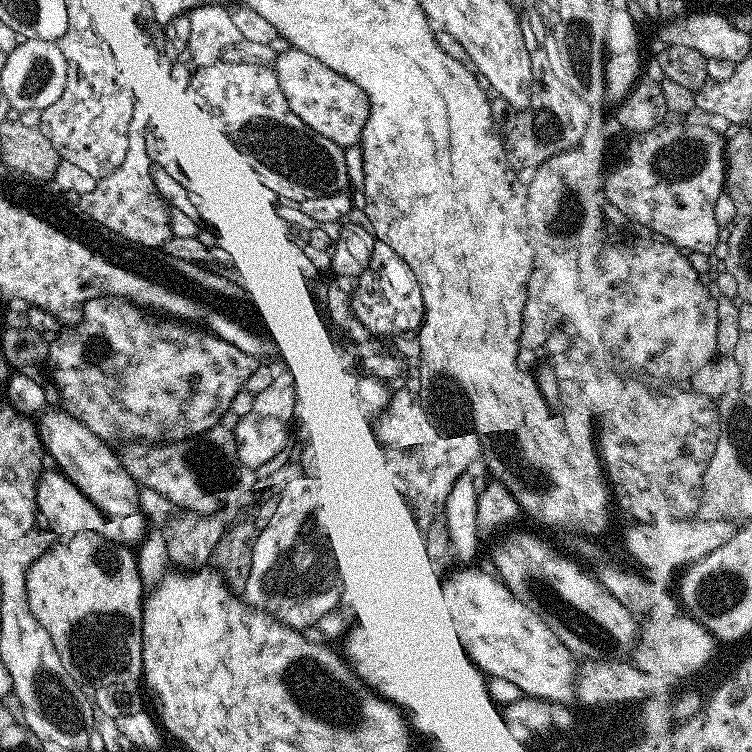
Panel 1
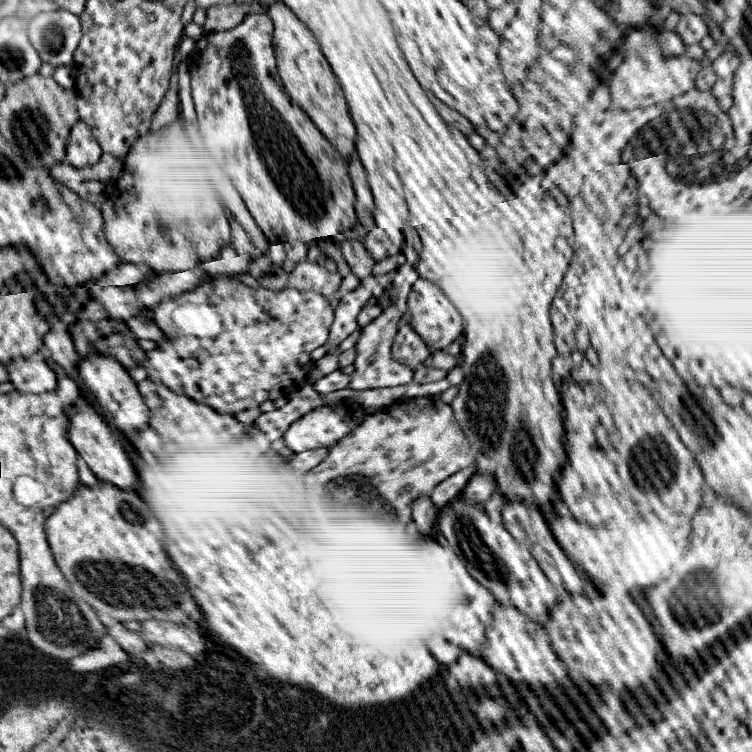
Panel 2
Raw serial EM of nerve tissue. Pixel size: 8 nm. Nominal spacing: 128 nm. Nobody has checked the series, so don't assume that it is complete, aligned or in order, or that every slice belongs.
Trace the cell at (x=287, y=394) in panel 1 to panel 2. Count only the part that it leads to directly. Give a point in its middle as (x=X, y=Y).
(x=373, y=372)

